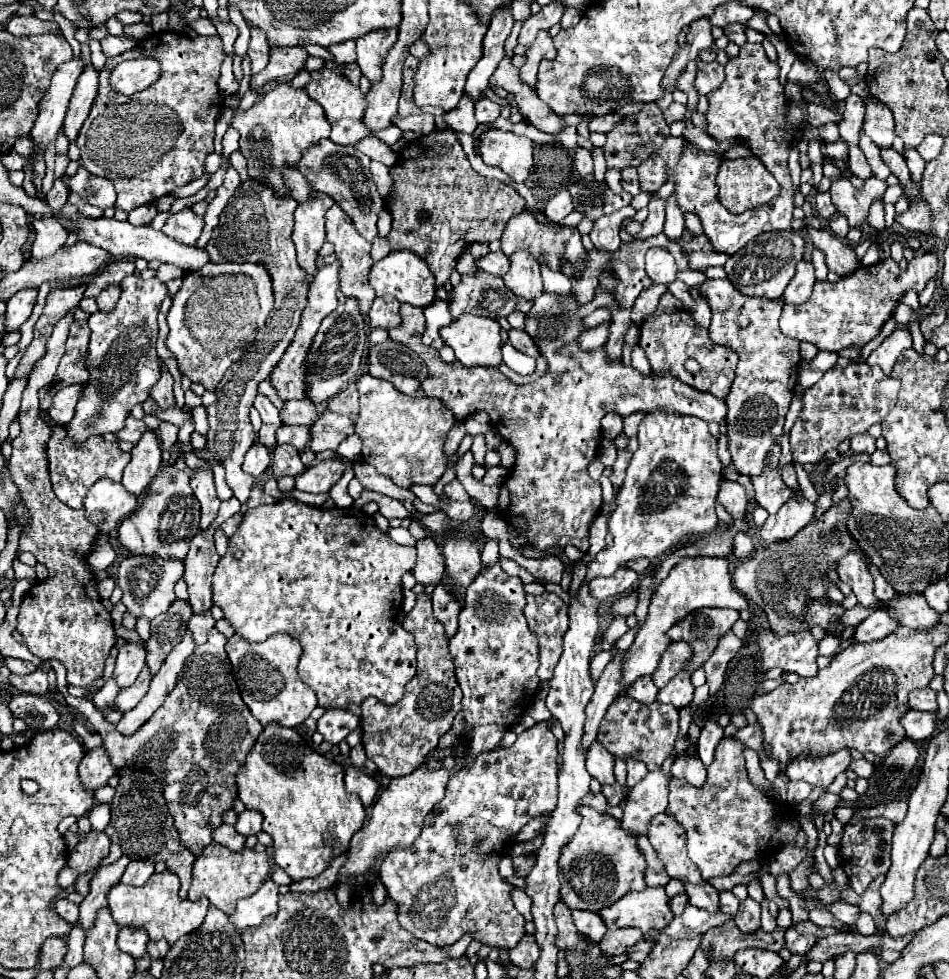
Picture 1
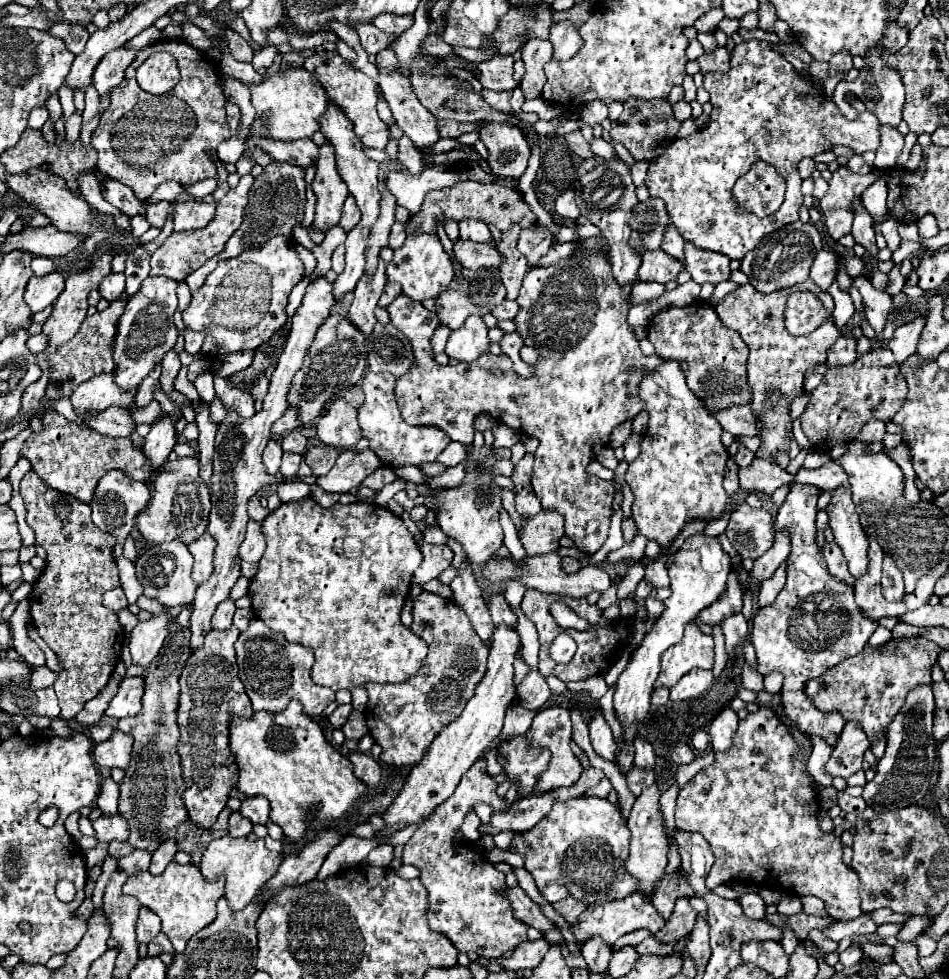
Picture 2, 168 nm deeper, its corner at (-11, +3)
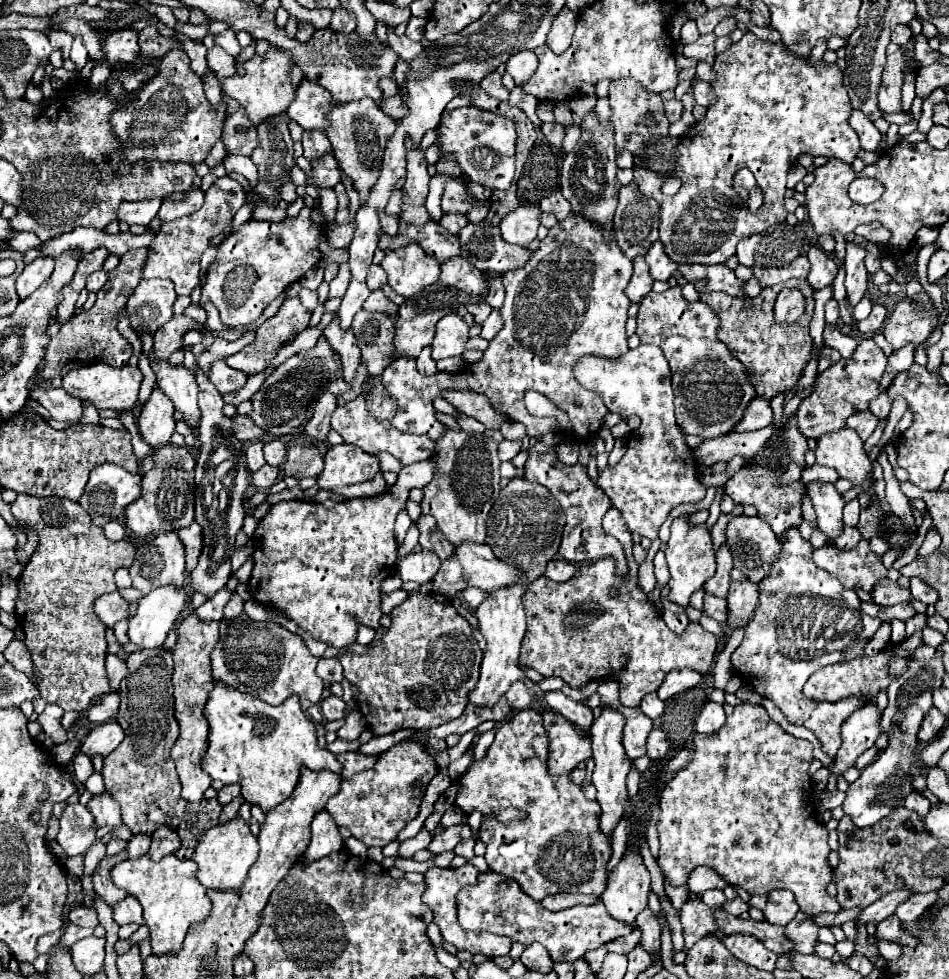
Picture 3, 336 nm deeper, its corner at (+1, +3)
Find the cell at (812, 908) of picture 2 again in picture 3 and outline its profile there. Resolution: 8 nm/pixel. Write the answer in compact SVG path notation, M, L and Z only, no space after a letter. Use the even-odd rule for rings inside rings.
M773 890L767 894L767 906L763 908L763 916L769 924L787 926L799 912L799 906L789 890Z

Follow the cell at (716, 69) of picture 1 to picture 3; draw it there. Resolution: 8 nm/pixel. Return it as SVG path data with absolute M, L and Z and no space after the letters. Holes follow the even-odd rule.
M705 34L705 36L699 36L697 42L685 44L683 56L695 58L699 62L713 64L713 60L715 60L715 34Z

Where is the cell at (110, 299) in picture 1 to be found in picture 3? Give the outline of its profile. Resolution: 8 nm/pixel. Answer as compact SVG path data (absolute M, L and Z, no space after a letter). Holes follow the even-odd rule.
M105 270L93 272L93 274L87 276L87 290L89 292L97 292L105 282L107 282L107 272Z

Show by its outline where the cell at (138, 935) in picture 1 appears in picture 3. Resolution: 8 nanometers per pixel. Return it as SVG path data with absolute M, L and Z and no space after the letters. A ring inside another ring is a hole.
M125 896L125 900L113 904L113 920L123 926L123 924L143 924L143 916L141 916L141 904L137 904L137 900L133 896Z

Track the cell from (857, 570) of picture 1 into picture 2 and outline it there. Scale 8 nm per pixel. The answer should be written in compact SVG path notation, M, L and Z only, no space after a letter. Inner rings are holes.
M835 488L833 498L827 506L827 514L835 534L835 542L849 562L849 572L855 576L855 580L859 580L869 568L869 538L865 536L857 520L851 492L847 488Z

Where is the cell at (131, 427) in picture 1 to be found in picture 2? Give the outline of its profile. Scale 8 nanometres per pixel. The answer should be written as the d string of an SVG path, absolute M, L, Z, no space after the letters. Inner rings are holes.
M109 406L105 412L97 414L95 418L87 418L85 424L93 430L97 430L99 434L105 436L131 436L137 428L137 422L133 420L129 408L117 408L117 406Z

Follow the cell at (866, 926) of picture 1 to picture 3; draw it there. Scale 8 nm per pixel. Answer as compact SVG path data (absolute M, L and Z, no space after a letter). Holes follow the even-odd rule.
M889 916L889 918L885 918L883 922L879 922L879 924L877 924L877 932L879 932L879 936L885 938L885 940L901 942L901 944L907 944L907 946L911 946L911 948L917 946L917 938L913 938L913 936L909 936L909 934L905 934L905 932L901 930L901 920L899 920L897 916Z

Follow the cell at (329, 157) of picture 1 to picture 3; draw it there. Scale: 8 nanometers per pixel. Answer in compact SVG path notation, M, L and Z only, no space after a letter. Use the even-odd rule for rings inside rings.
M237 110L225 118L221 138L229 154L251 156L253 148L257 146L257 130L253 124L249 124L249 118L243 114L243 110Z

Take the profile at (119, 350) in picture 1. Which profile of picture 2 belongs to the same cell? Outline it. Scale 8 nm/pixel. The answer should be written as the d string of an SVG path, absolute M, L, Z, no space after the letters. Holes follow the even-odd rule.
M149 276L143 280L141 288L129 296L125 312L117 322L117 336L113 346L113 378L123 392L137 394L141 382L147 374L163 360L165 352L175 346L177 328L173 324L173 312L177 310L177 282L167 276Z

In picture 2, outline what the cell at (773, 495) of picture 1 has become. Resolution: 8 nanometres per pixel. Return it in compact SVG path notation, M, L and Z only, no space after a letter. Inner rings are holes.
M791 482L789 494L775 516L777 530L789 530L793 550L787 558L787 584L777 594L775 602L759 608L757 616L753 618L751 628L751 644L757 652L759 672L767 676L773 670L785 674L781 700L785 706L785 714L791 722L795 722L797 730L805 734L821 736L827 744L835 744L837 736L841 734L845 720L841 714L819 712L813 702L803 694L803 684L809 678L817 678L827 668L843 662L849 656L861 652L875 632L877 624L863 616L861 608L857 608L853 598L853 588L845 582L833 578L827 570L823 556L819 556L815 544L815 516L817 516L817 498L819 488L811 484Z

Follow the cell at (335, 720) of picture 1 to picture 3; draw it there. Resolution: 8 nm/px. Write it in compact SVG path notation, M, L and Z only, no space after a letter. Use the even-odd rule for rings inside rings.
M327 696L321 700L321 712L323 716L331 722L331 720L341 720L343 712L345 712L345 702L339 696Z

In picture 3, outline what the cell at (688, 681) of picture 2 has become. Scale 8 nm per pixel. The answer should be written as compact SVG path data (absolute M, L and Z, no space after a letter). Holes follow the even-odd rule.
M691 668L673 670L673 672L669 672L669 674L665 676L665 680L663 680L661 688L657 690L657 694L659 694L661 700L667 700L667 698L671 698L673 694L679 694L679 692L683 692L683 690L693 688L699 680L701 680L701 674L695 672L695 670L691 670Z

